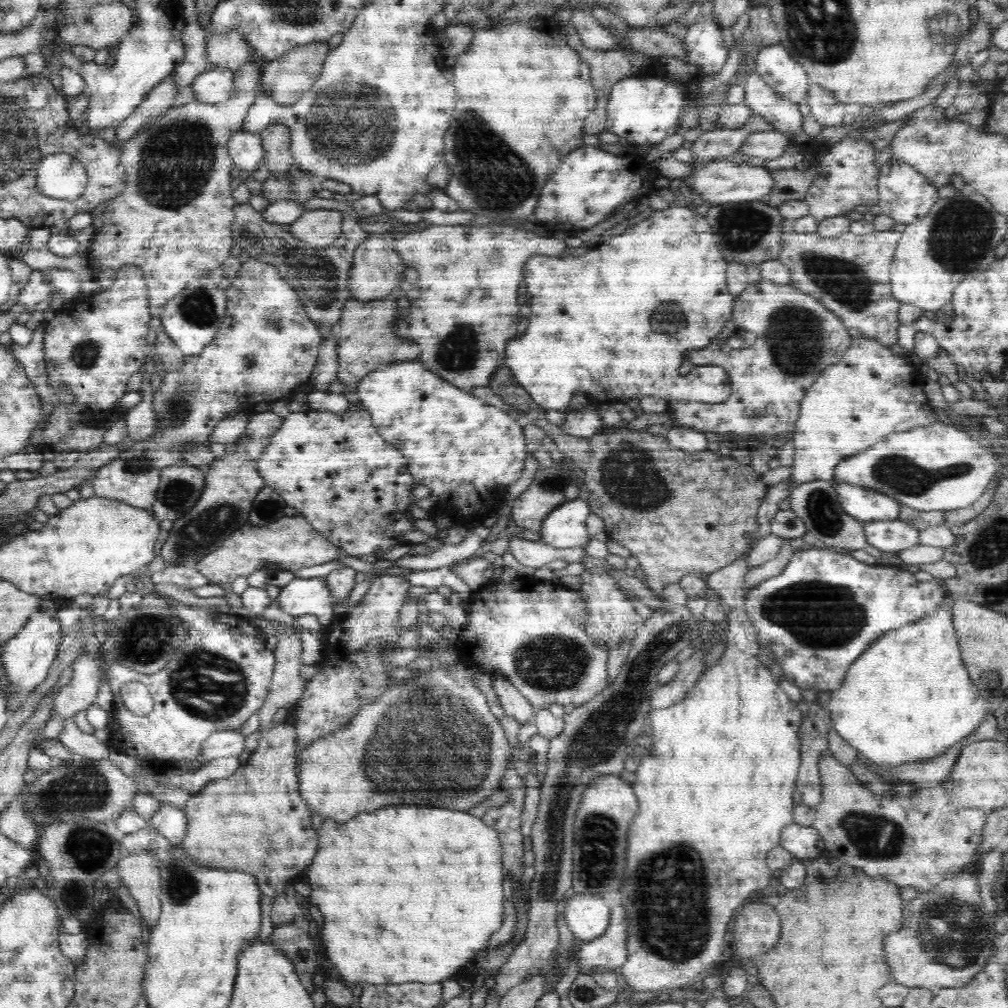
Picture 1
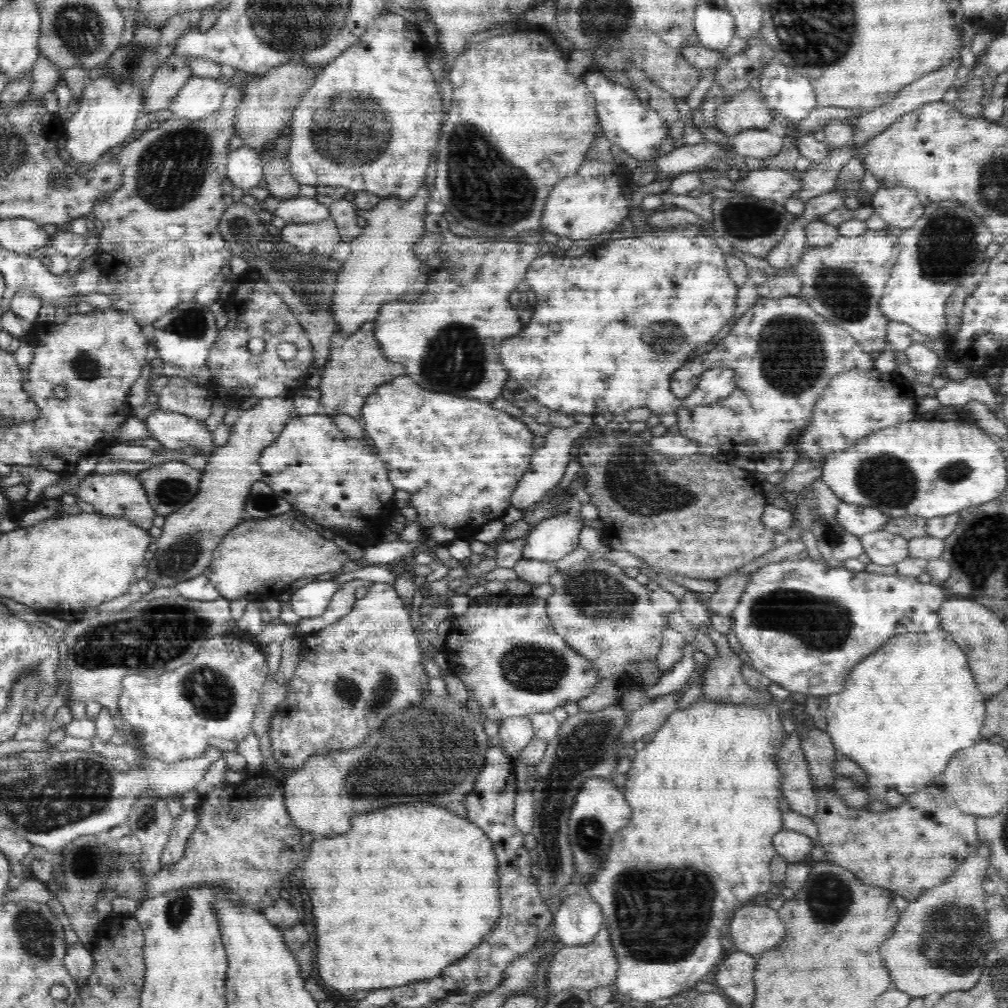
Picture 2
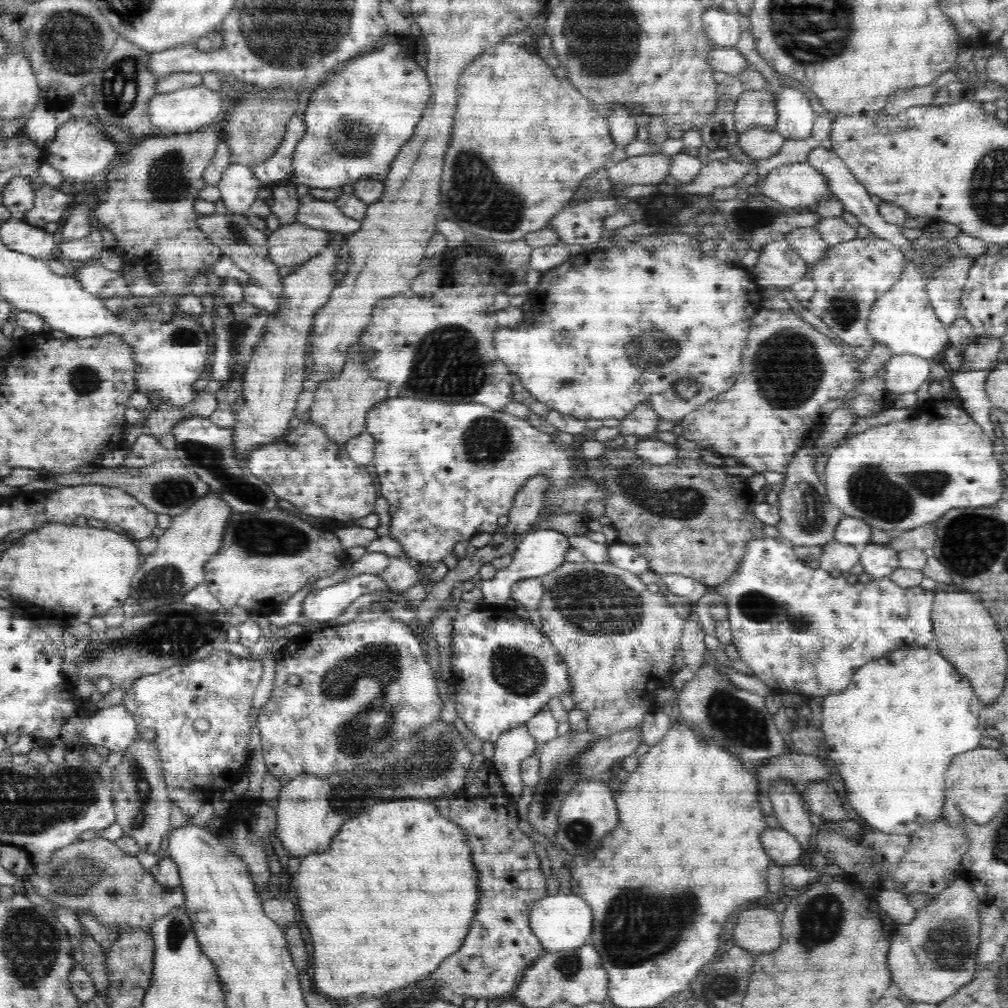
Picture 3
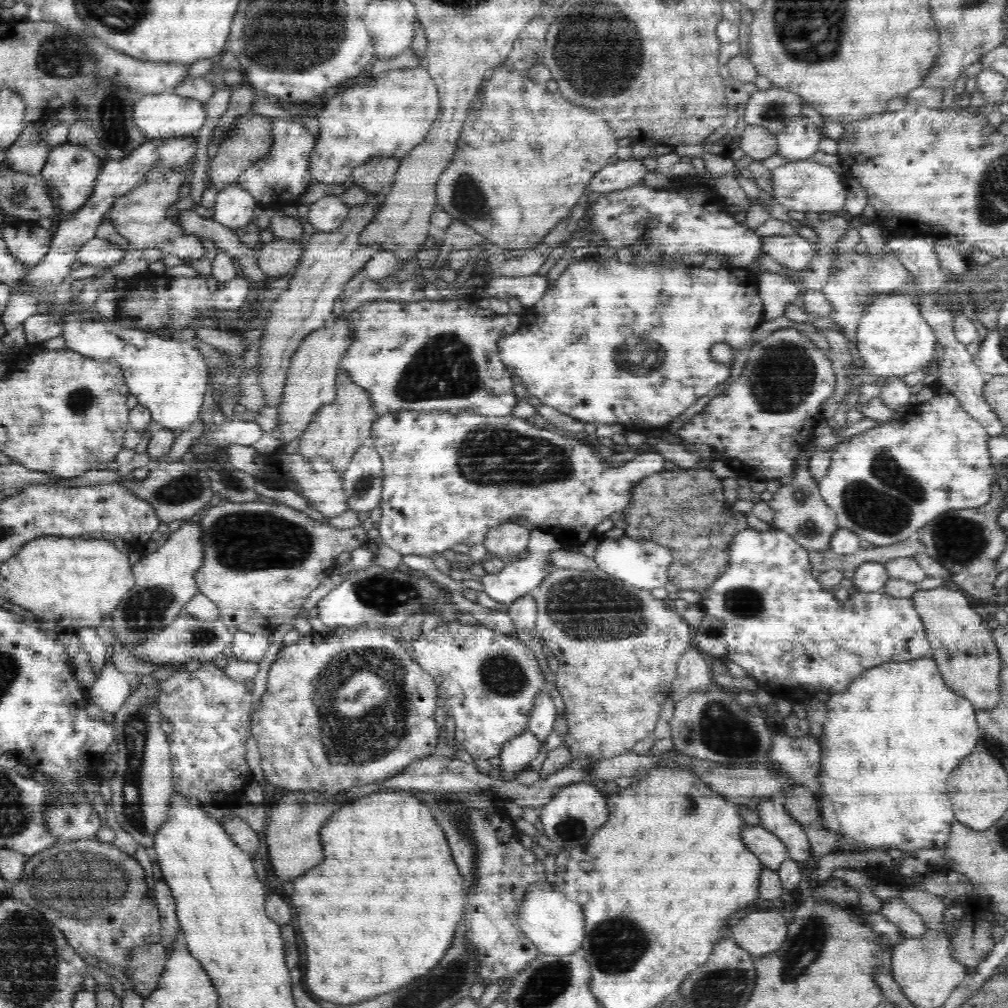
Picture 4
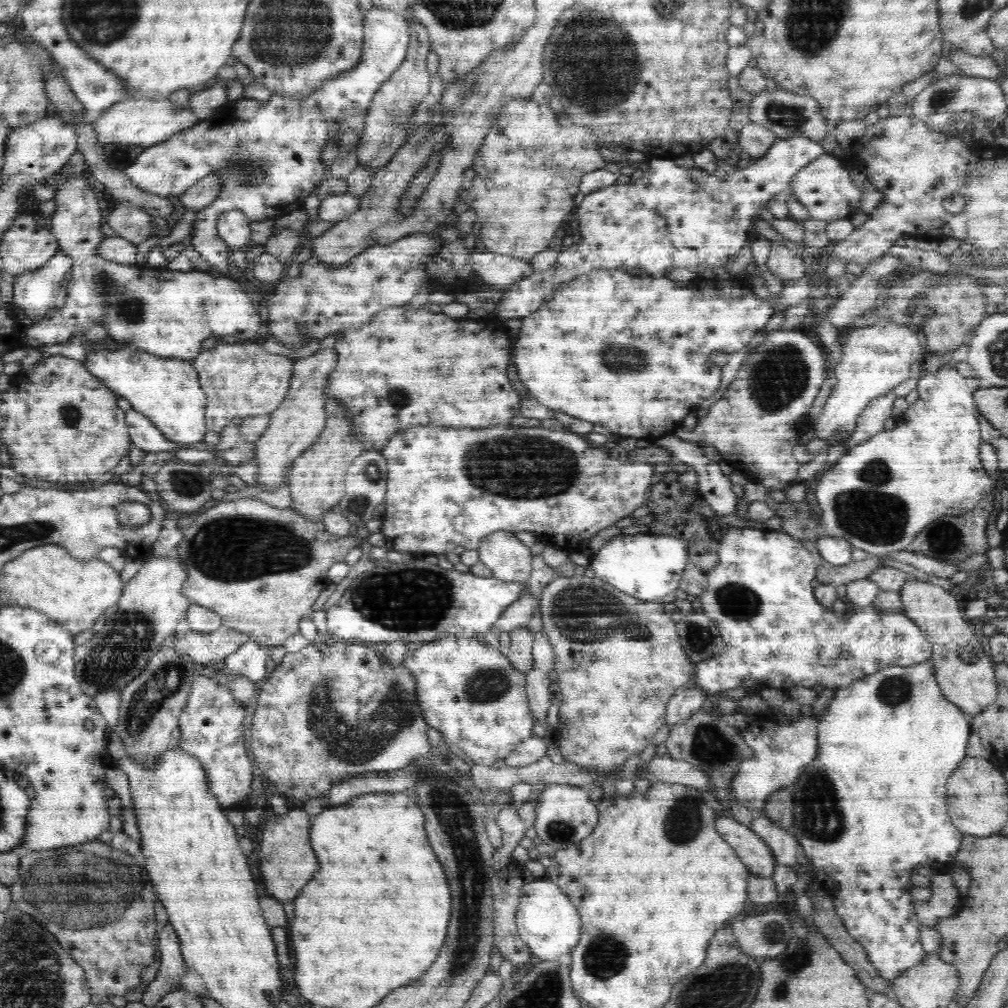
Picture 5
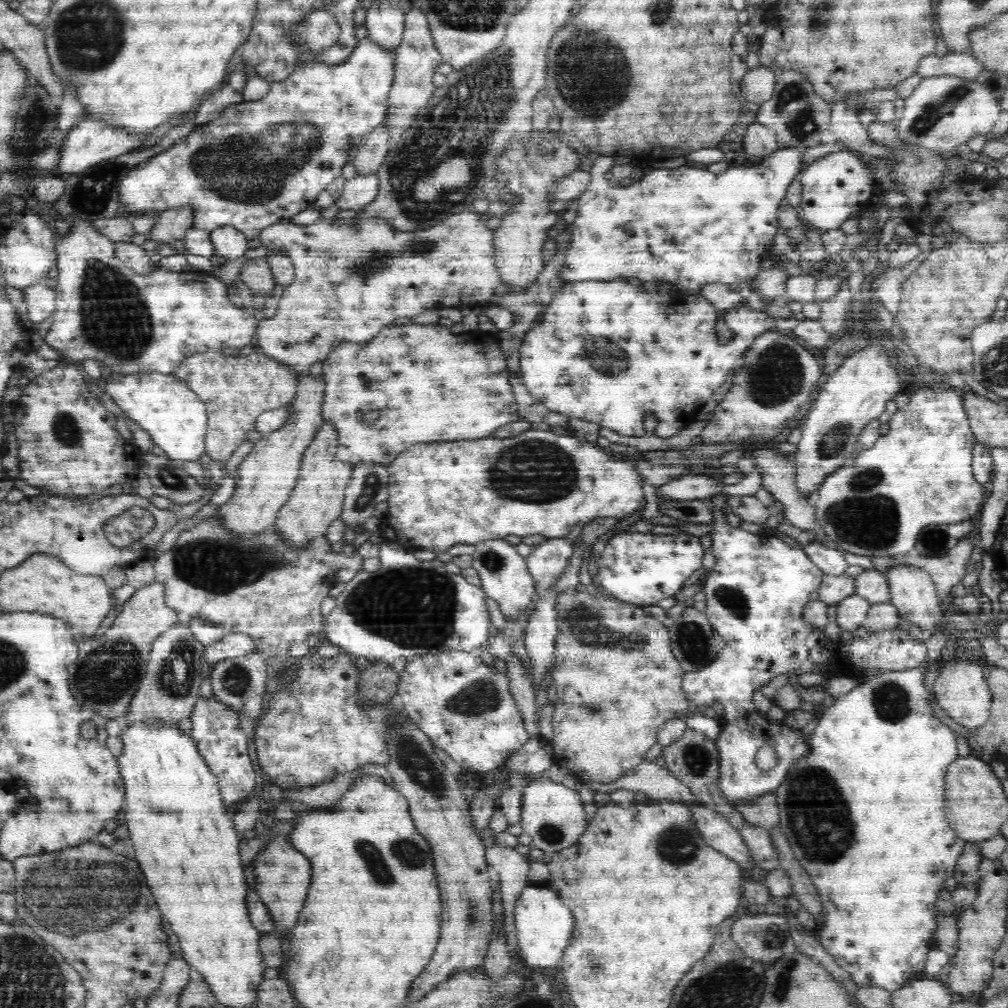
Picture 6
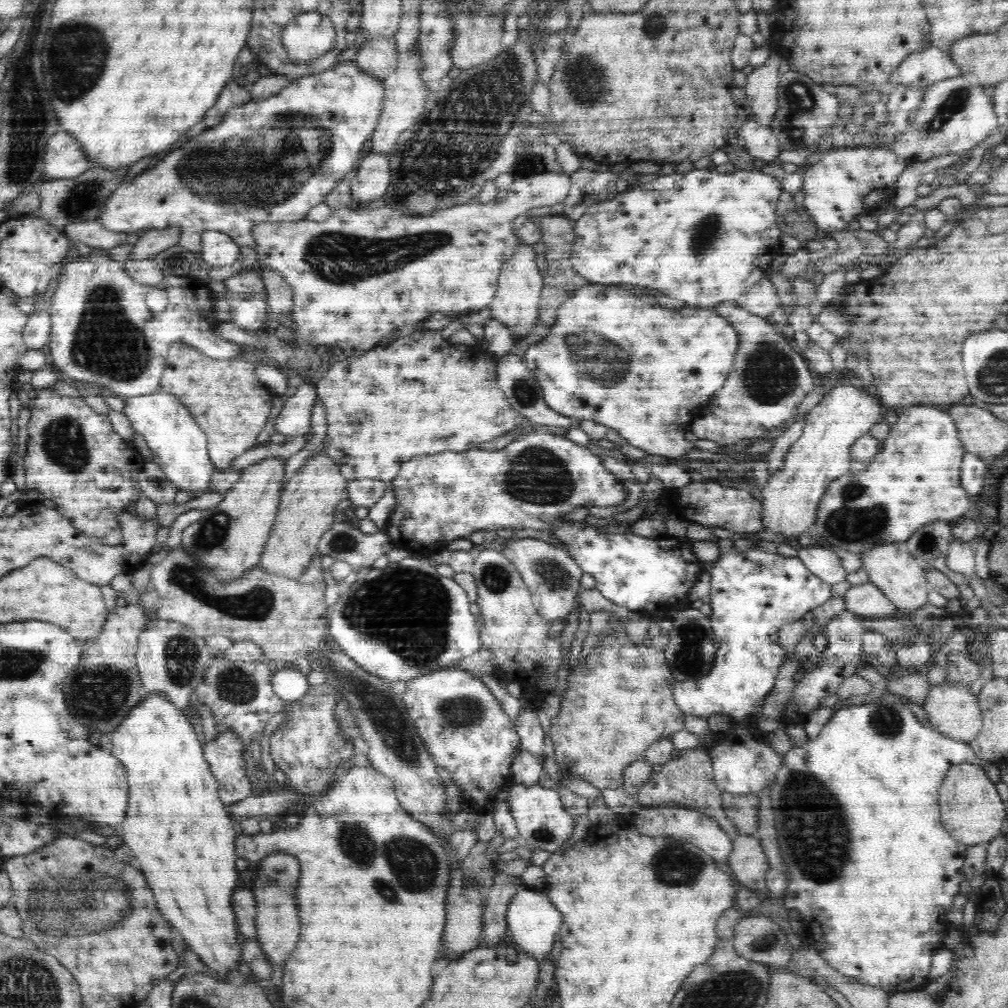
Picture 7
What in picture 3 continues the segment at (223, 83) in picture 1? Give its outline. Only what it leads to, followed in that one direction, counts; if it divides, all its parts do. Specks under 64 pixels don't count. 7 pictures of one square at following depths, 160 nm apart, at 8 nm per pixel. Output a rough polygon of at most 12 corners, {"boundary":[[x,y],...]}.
{"boundary":[[220,92],[156,93],[148,116],[160,135],[202,130],[224,115]]}

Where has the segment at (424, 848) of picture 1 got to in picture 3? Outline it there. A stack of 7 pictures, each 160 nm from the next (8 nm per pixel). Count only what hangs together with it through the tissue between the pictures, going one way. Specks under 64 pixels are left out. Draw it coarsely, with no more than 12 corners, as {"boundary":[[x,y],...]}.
{"boundary":[[424,800],[374,804],[294,889],[329,999],[425,980],[479,874]]}

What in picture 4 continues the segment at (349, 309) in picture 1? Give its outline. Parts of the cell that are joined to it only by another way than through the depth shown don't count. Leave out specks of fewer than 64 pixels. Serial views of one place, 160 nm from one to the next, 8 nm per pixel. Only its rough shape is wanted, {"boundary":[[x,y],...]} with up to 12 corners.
{"boundary":[[341,370],[298,450],[342,475],[371,436],[370,395]]}

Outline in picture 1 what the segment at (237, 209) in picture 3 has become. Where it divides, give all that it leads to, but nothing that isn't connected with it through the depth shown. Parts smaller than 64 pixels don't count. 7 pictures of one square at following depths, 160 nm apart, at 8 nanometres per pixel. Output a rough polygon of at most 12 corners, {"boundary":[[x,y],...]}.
{"boundary":[[238,129],[229,155],[240,171],[254,173],[263,162],[261,135]]}

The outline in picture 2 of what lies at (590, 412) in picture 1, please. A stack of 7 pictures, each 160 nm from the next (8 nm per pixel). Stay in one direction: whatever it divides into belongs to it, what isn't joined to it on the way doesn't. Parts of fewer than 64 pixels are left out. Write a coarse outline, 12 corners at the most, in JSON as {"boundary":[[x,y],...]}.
{"boundary":[[588,425],[551,427],[509,502],[522,512],[560,484]]}

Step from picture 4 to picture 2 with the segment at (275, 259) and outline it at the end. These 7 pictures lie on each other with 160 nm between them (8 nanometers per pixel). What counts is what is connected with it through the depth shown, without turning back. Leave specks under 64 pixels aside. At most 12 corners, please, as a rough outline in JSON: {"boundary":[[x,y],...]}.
{"boundary":[[331,218],[287,224],[282,241],[304,254],[331,256],[341,242]]}

